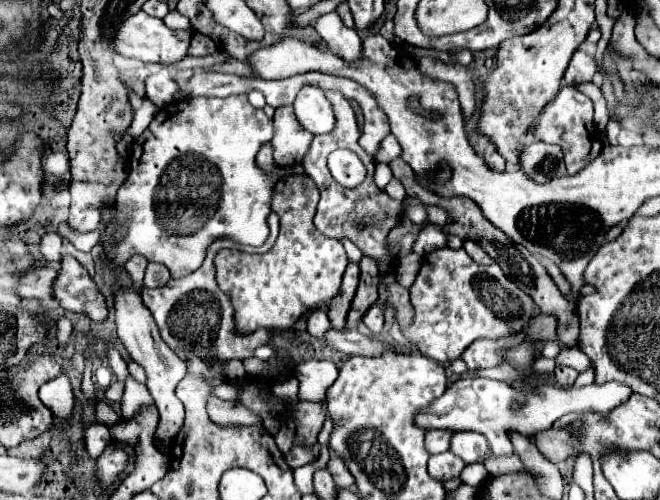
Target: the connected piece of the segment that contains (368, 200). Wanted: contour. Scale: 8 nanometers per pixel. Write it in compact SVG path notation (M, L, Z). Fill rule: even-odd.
M325 90L325 94L327 94L327 100L331 102L333 110L335 110L335 118L337 118L339 124L337 124L337 128L331 134L327 134L327 136L315 136L313 142L311 142L311 148L309 148L307 156L303 158L305 172L315 180L315 184L321 190L321 200L319 200L317 214L315 214L315 226L327 238L335 238L335 240L349 238L365 256L371 256L373 260L377 260L377 266L379 266L379 304L383 308L389 304L395 310L395 320L397 320L399 328L407 328L411 324L411 318L413 318L409 290L403 288L397 282L385 282L385 274L391 268L395 268L395 262L397 262L397 258L391 254L391 250L387 246L387 236L389 236L389 232L401 220L403 202L389 198L389 194L385 190L379 190L375 186L375 180L373 180L375 162L359 146L361 130L359 130L359 124L357 124L357 118L355 118L355 110L353 110L351 102L341 92L337 92L337 90ZM337 148L347 148L347 150L355 152L361 158L361 162L367 166L367 178L357 188L345 188L339 182L335 182L335 178L331 176L331 172L327 168L327 156L333 150L337 150Z

